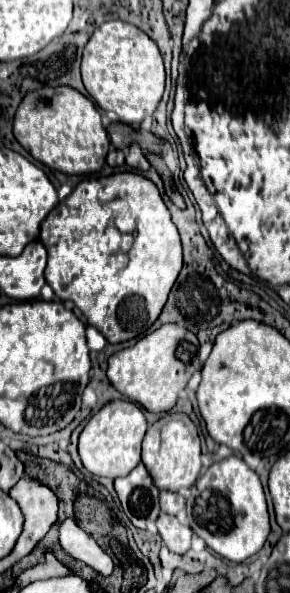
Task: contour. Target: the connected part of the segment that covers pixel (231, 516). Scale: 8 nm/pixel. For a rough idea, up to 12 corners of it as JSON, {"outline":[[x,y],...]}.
{"outline":[[238,456],[190,488],[192,530],[230,562],[270,534],[258,474]]}

